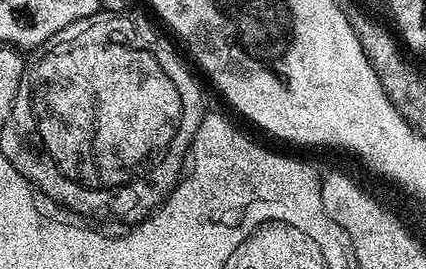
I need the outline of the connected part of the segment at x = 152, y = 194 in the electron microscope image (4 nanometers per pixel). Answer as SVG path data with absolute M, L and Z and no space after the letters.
M163 36L160 43L154 47L154 51L150 53L152 59L156 59L158 55L173 55L166 65L156 65L156 69L160 69L160 73L164 73L164 77L172 81L172 89L176 89L176 101L180 101L180 113L176 113L176 129L172 129L172 137L168 137L168 141L164 141L164 145L160 145L160 149L156 149L156 153L152 153L152 157L148 157L148 161L144 161L144 165L140 165L140 169L132 173L132 177L124 177L124 181L116 181L116 185L92 185L92 181L80 181L80 177L72 177L72 173L68 173L68 169L64 169L64 165L56 161L56 153L48 149L48 141L44 141L44 129L40 129L40 113L36 113L36 95L26 95L30 99L28 115L32 117L32 129L34 129L40 153L44 153L44 157L52 163L54 171L58 175L62 173L62 179L68 181L66 191L50 189L48 185L48 191L45 194L47 198L65 205L68 209L73 209L76 213L81 213L84 217L101 217L104 221L128 221L127 223L143 221L153 210L168 200L168 194L182 177L186 158L192 148L192 141L195 138L195 132L198 131L201 118L206 113L206 107L204 107L203 99L200 98L199 83L192 78L191 71L184 66L184 57L167 36Z

